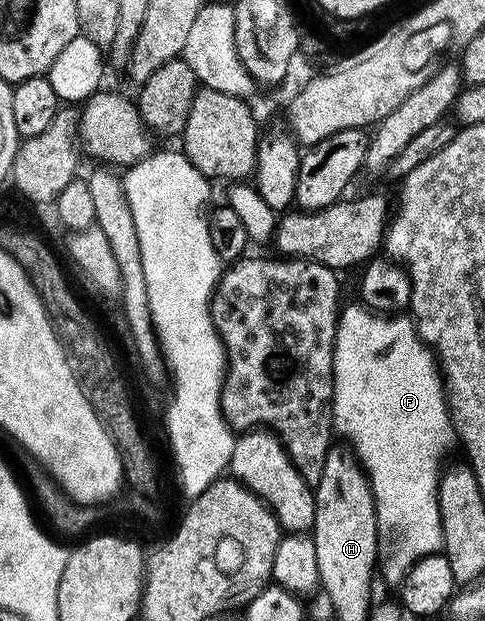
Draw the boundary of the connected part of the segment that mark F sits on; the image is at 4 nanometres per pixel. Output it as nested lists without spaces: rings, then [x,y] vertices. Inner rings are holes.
[[[345,304],[339,314],[336,323],[336,350],[334,351],[334,391],[332,392],[332,423],[337,434],[345,437],[347,444],[360,461],[364,473],[368,476],[368,482],[372,488],[372,494],[376,500],[376,522],[381,534],[394,537],[394,541],[382,561],[382,577],[392,584],[392,587],[399,586],[408,569],[418,559],[422,559],[431,553],[438,553],[444,547],[444,528],[440,522],[440,508],[438,507],[438,483],[440,475],[445,468],[444,456],[448,448],[456,441],[456,432],[452,429],[452,421],[448,418],[448,402],[444,400],[444,378],[440,375],[440,366],[435,353],[428,348],[428,344],[420,340],[416,330],[416,322],[408,315],[385,315],[379,311],[373,311],[363,304]]]

